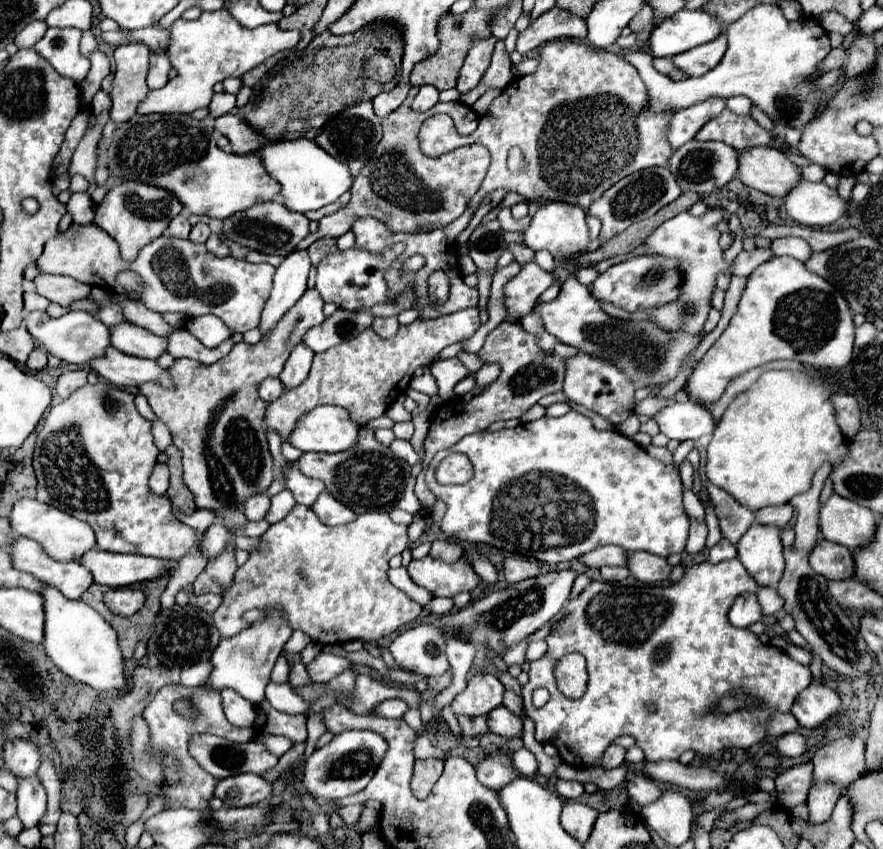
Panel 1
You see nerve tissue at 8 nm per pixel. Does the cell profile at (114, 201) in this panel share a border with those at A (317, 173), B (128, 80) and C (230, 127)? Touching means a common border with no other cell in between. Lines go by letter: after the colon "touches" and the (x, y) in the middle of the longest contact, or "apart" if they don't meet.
A: apart
B: apart
C: apart

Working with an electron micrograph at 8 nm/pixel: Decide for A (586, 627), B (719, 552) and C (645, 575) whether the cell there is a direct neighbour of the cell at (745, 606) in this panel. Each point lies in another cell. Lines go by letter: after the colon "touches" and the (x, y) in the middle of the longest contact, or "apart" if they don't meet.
A: touches (730, 607)
B: apart
C: apart

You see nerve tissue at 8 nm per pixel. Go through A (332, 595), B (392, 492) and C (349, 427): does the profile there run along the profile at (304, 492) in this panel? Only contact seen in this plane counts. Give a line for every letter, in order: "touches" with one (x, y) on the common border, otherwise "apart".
A: touches (304, 504)
B: touches (311, 476)
C: apart

